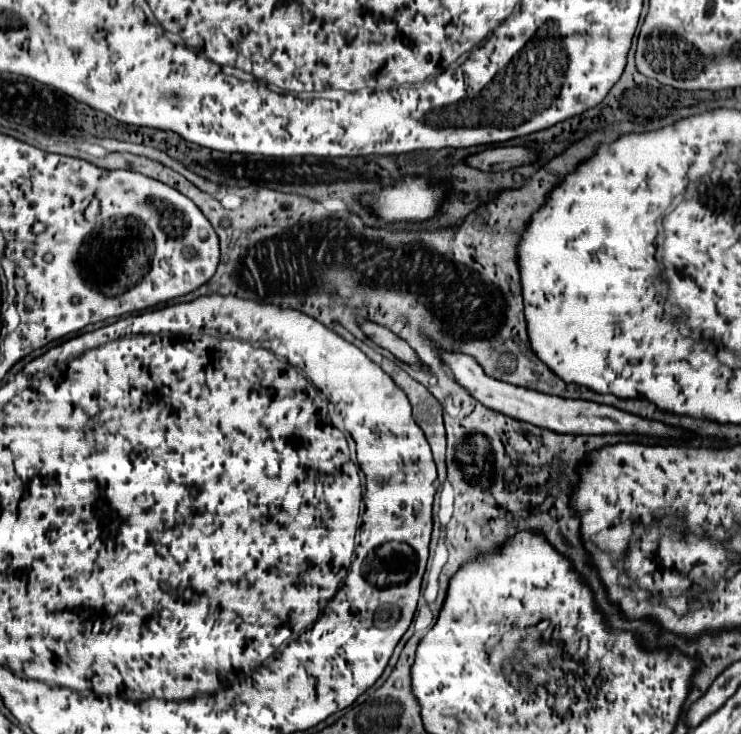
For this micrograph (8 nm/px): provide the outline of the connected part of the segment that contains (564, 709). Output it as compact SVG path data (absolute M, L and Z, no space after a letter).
M572 687L568 689L567 694L561 696L561 695L555 695L555 704L554 704L554 711L557 714L567 714L570 712L570 708L574 703L577 702L575 691Z

